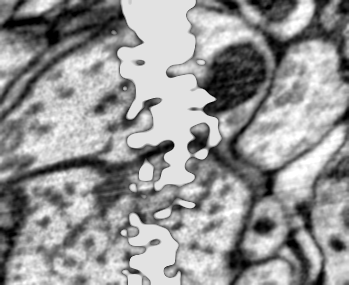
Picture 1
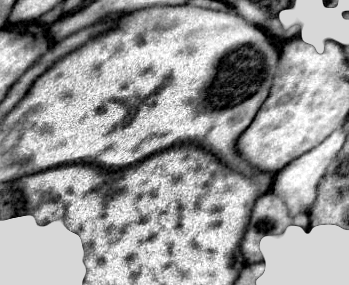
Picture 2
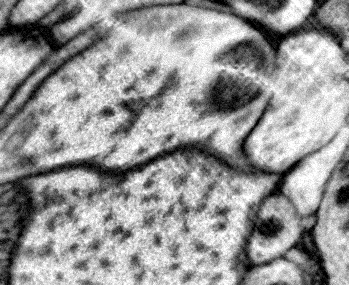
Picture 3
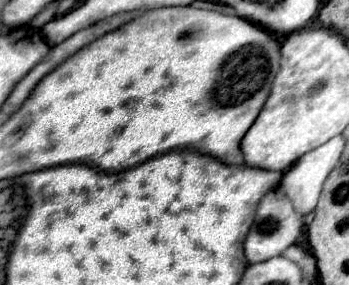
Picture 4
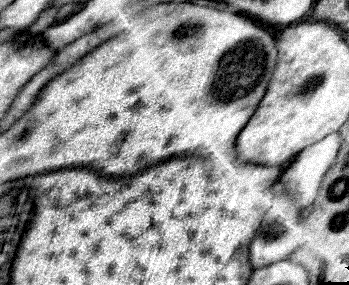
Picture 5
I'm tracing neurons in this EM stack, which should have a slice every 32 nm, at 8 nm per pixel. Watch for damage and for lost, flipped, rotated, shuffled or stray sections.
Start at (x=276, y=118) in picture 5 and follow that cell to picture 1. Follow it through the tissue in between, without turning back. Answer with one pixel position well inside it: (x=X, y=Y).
(x=313, y=88)

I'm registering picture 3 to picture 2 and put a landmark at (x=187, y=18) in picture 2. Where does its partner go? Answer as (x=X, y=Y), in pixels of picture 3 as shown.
(x=183, y=16)

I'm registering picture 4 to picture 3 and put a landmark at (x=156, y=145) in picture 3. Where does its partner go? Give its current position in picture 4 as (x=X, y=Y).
(x=152, y=143)

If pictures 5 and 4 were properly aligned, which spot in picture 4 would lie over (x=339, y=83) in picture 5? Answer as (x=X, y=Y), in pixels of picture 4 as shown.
(x=343, y=87)

